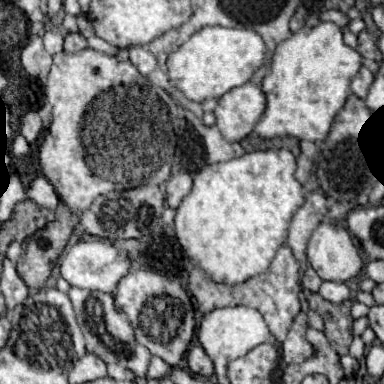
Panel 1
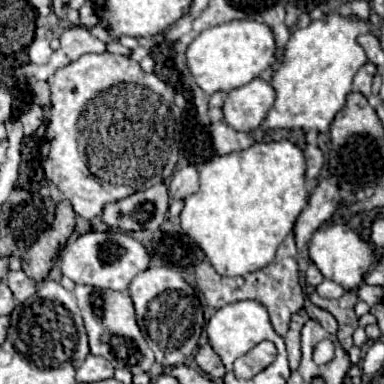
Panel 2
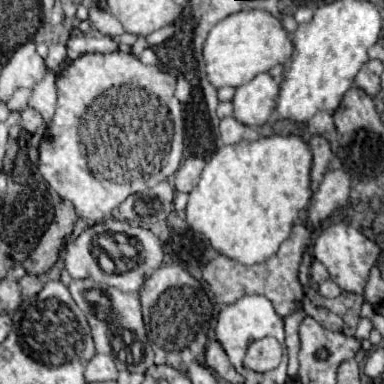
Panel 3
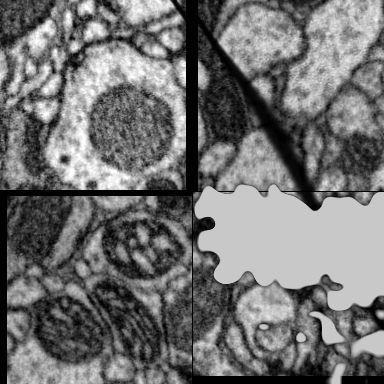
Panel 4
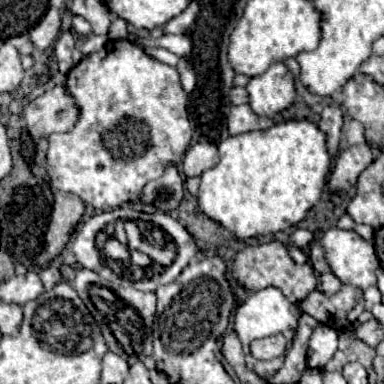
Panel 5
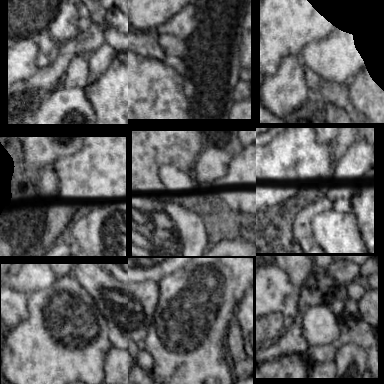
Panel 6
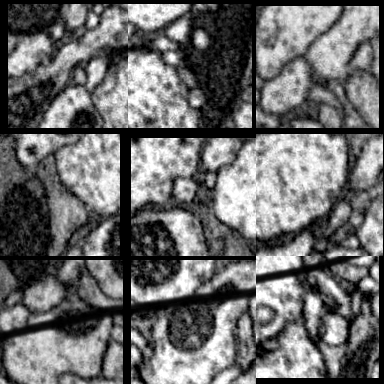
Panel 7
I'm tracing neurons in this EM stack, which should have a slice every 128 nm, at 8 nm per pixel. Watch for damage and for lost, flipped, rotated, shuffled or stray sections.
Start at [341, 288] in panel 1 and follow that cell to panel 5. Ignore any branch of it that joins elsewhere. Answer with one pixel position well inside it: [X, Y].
[330, 283]

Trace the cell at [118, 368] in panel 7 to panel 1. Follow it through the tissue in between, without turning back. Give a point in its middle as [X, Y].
[89, 368]

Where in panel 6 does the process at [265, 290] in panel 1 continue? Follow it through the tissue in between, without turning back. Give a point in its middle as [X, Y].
[297, 264]

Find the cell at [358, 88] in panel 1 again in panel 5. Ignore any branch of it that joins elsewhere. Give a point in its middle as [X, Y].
[379, 69]

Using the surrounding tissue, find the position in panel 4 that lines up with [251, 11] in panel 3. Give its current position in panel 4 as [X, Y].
[248, 14]

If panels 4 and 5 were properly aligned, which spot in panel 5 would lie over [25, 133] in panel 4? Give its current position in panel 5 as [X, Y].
[19, 142]

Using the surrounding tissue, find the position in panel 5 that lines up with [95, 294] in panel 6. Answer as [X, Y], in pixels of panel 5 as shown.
[95, 298]

